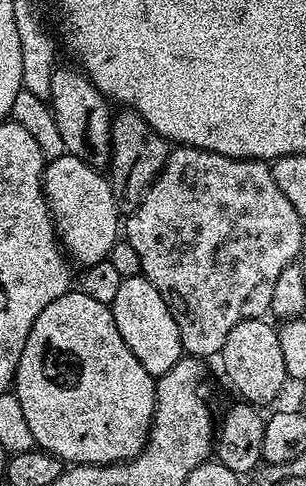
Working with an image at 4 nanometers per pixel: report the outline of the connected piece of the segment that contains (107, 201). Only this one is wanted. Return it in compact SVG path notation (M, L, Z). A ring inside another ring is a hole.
M63 153L58 159L47 162L43 175L45 202L49 205L49 215L57 228L57 237L68 257L78 267L84 268L91 264L106 261L111 248L119 241L119 211L113 189L109 187L109 179L98 167L79 160L79 156Z

